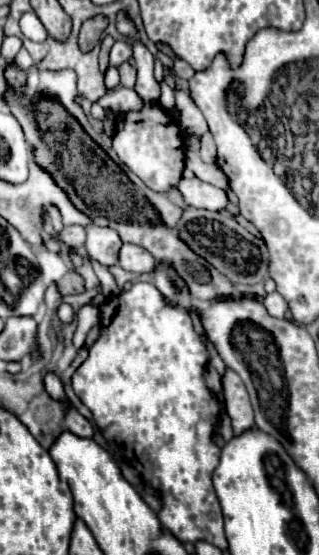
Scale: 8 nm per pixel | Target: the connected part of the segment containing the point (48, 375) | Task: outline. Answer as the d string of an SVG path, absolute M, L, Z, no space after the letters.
M45 372L45 390L47 390L47 394L55 400L55 402L67 402L69 398L67 398L67 394L65 394L65 388L63 388L63 382L61 382L61 378L55 374L55 372Z

